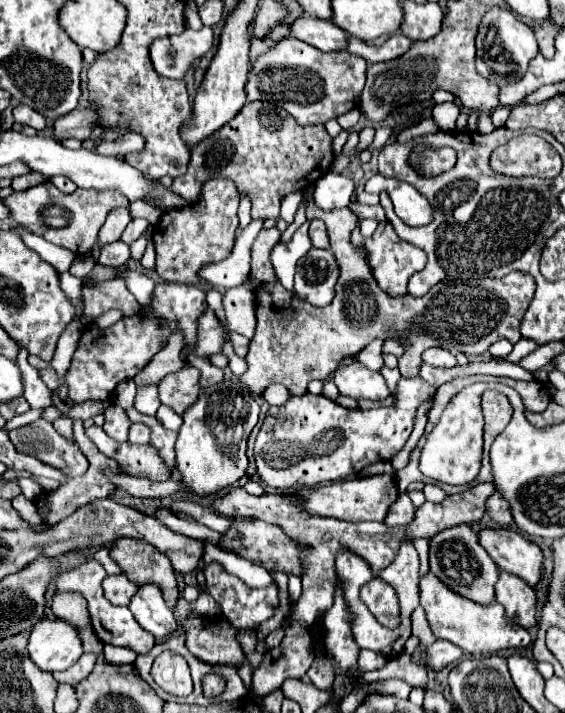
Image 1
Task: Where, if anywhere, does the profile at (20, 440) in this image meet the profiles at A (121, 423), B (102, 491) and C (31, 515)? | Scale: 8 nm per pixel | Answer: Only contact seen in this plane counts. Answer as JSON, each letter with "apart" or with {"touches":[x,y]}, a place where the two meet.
{"A":"apart","B":{"touches":[88,463]},"C":"apart"}

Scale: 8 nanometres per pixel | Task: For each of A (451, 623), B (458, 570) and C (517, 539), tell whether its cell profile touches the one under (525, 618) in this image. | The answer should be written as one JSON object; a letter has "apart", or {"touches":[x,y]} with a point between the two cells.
{"A":{"touches":[511,619]},"B":{"touches":[495,584]},"C":{"touches":[519,577]}}

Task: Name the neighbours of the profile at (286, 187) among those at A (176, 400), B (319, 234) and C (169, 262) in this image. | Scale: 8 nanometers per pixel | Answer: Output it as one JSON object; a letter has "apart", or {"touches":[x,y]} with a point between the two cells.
{"A":"apart","B":"apart","C":{"touches":[216,177]}}

